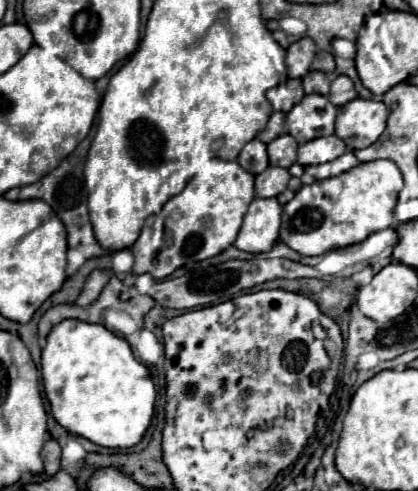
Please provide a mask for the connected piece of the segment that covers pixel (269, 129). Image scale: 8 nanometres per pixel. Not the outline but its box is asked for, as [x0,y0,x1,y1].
[258,112,286,144]

